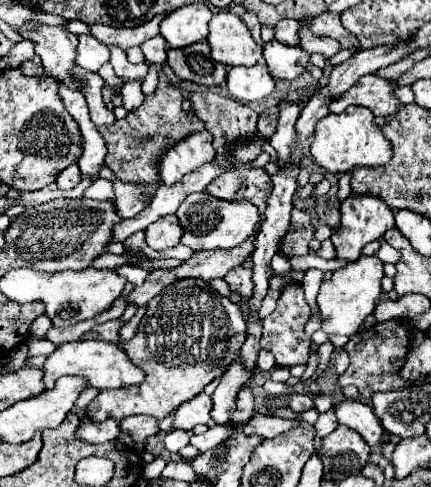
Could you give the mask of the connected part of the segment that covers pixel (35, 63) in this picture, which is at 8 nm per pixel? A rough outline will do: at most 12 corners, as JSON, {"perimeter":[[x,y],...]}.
{"perimeter":[[37,56],[25,60],[21,72],[27,76],[39,76],[43,72]]}

